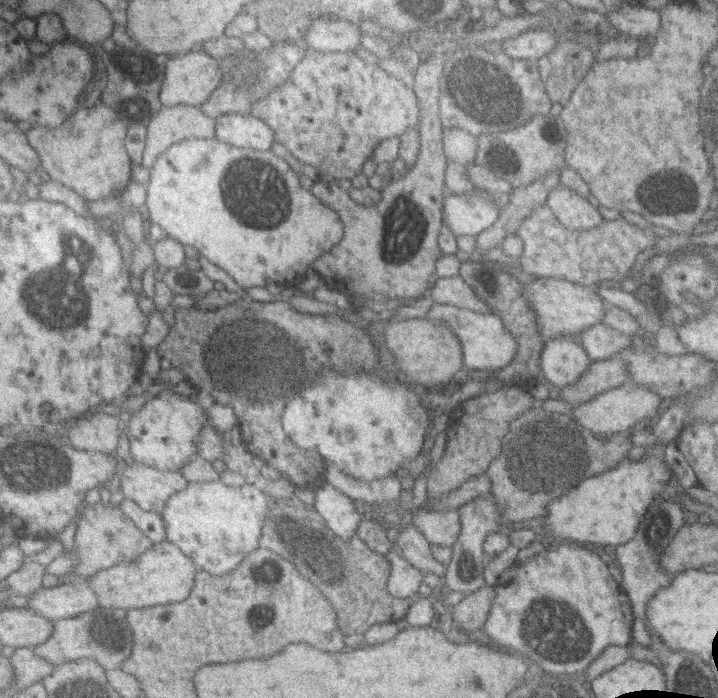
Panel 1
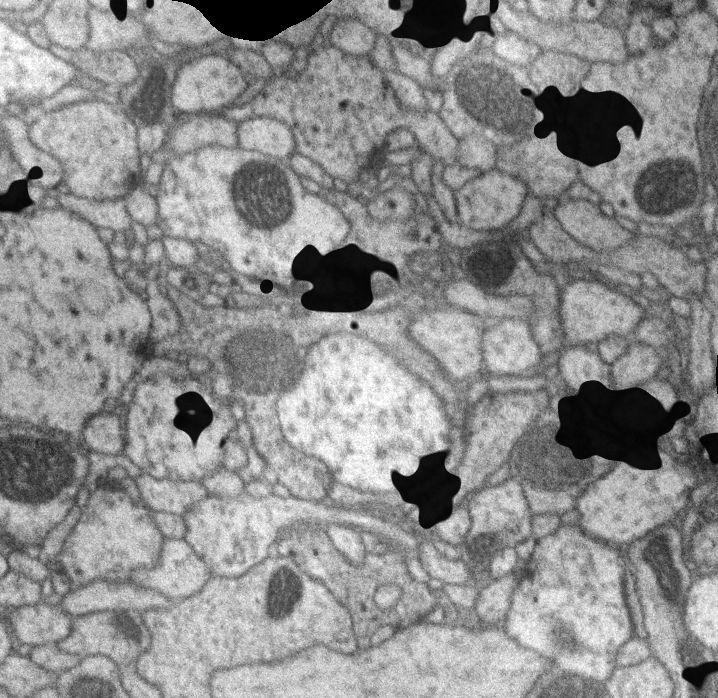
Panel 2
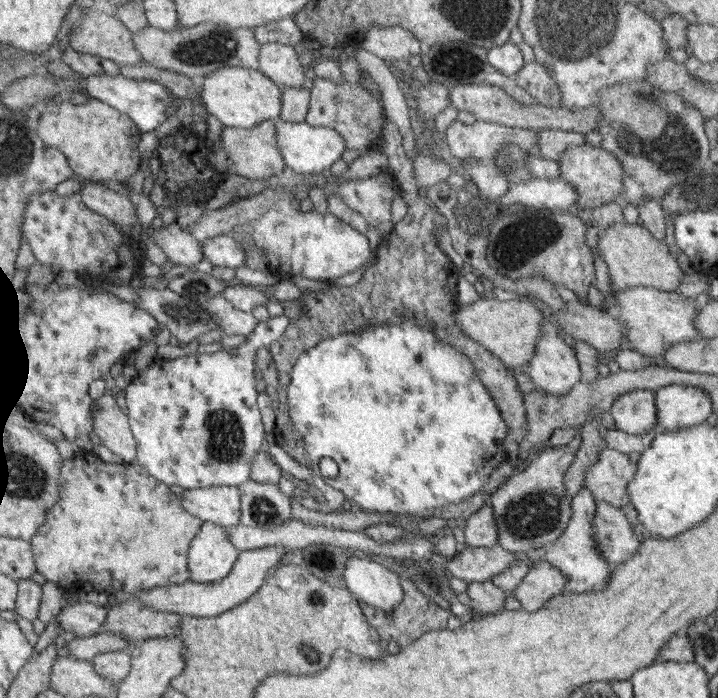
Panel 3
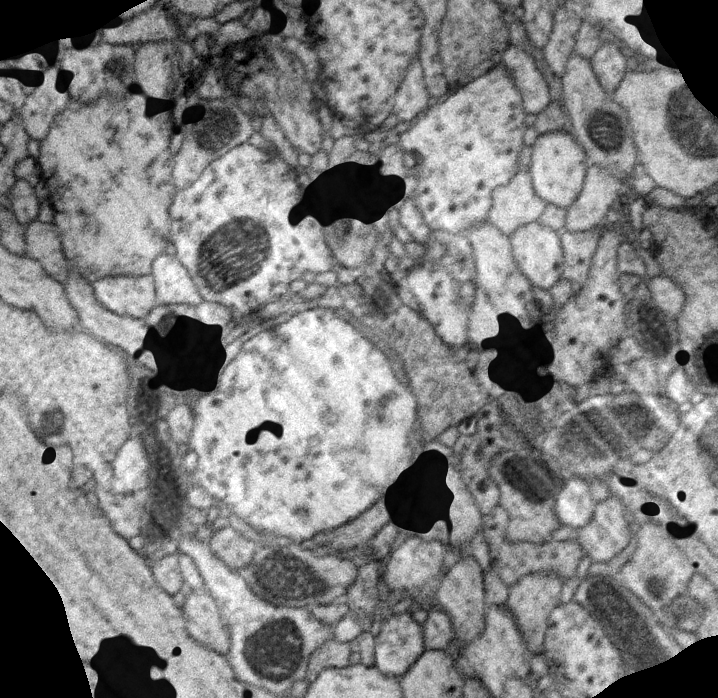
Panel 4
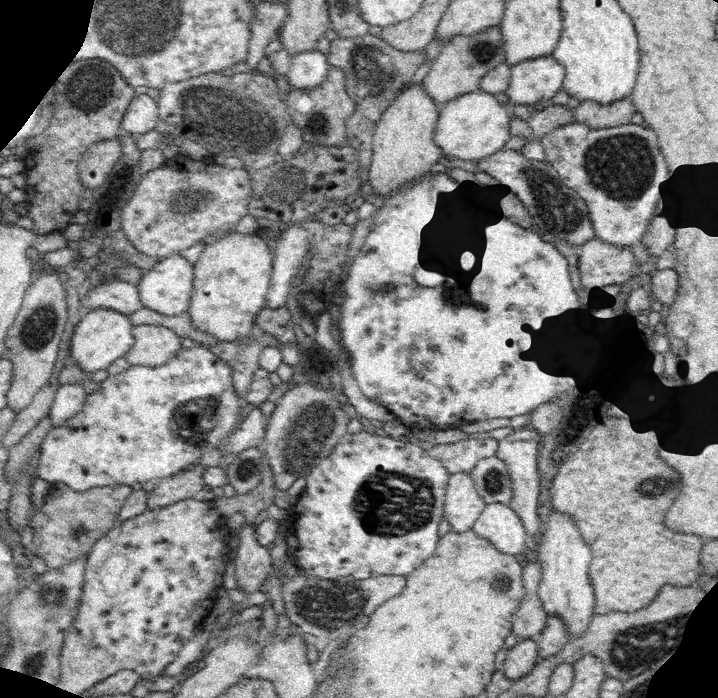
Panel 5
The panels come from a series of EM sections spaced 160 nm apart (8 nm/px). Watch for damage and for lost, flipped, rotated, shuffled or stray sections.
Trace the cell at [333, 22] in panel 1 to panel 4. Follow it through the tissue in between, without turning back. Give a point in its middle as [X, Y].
[667, 295]

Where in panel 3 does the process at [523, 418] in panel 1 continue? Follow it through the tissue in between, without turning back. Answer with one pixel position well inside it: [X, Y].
[609, 479]

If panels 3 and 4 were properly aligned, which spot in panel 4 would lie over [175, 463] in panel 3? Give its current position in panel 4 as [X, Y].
[189, 215]

